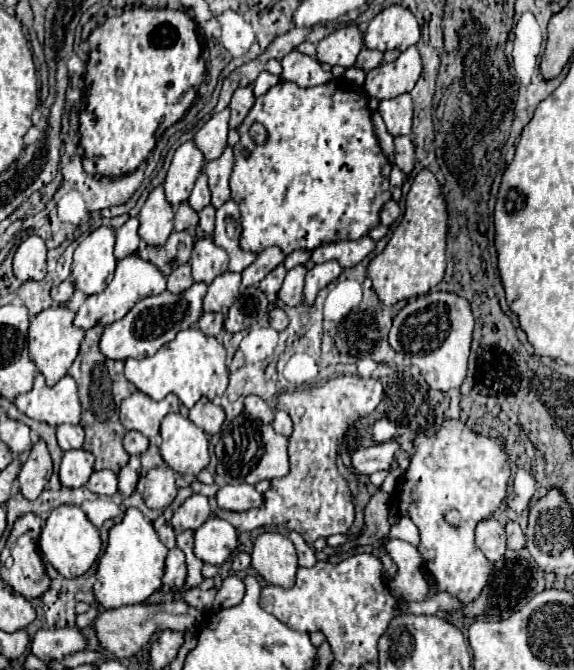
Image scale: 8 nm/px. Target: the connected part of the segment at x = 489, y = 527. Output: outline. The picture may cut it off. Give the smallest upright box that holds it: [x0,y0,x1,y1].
[476,518,506,562]

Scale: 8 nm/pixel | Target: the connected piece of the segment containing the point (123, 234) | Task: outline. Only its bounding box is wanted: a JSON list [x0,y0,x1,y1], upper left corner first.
[114,218,138,260]

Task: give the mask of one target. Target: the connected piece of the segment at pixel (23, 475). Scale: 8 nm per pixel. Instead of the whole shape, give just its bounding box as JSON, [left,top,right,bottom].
[18,440,52,500]

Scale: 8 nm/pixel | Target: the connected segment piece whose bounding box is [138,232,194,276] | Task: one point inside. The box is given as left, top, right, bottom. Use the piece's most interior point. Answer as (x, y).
(176, 251)

